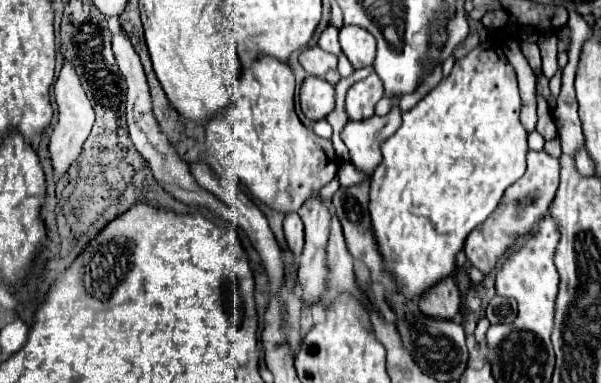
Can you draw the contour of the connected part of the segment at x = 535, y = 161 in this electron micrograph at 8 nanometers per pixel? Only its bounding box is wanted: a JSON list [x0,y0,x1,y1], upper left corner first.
[464,150,560,276]

